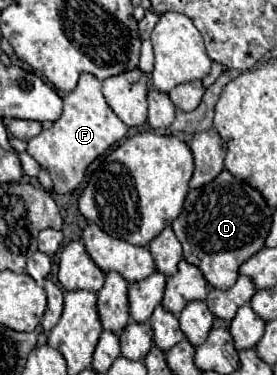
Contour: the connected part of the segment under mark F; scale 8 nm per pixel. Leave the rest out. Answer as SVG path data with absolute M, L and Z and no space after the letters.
M83 73L77 87L63 97L63 115L59 121L55 121L51 129L45 129L33 137L27 143L27 153L51 175L53 191L57 195L65 195L79 187L91 161L121 141L127 131L129 127L105 103L101 83L93 75Z

